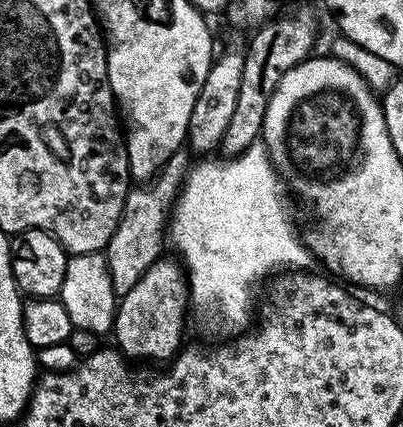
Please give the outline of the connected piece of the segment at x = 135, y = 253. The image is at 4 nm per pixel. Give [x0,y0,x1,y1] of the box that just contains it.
[105,148,193,297]

